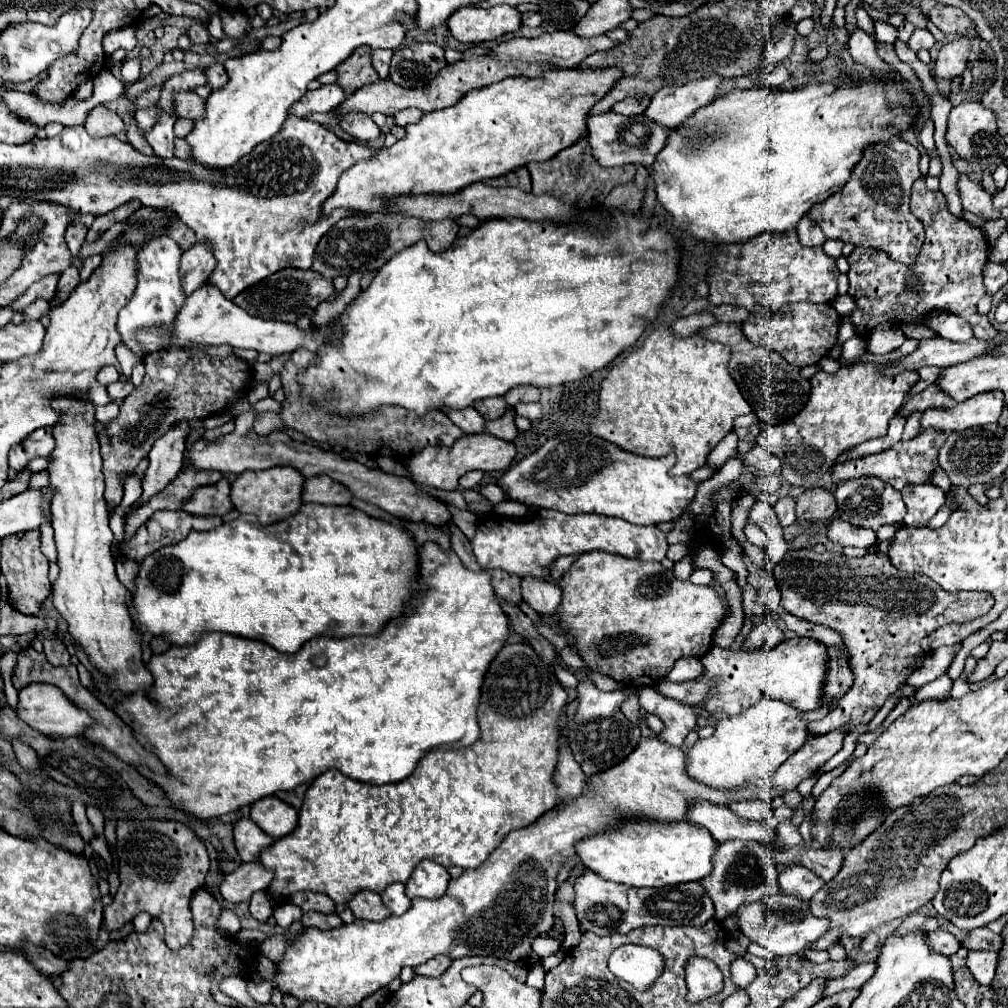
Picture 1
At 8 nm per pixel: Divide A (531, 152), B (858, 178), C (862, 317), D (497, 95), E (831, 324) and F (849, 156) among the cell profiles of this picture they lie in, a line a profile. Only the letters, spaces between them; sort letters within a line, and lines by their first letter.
A D
B
C
E
F

